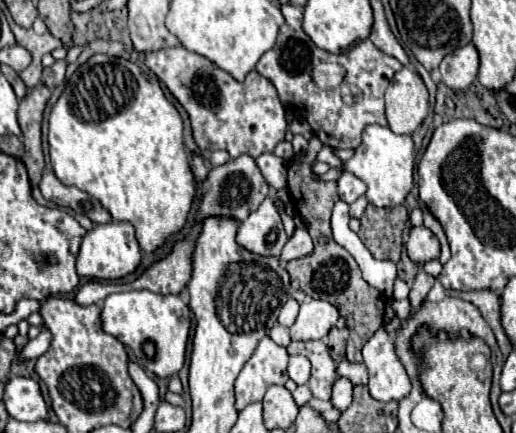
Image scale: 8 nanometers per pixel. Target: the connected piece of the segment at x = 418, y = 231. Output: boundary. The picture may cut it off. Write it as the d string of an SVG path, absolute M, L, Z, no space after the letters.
M414 226L410 230L406 250L408 250L410 260L416 264L426 264L428 260L434 260L440 256L438 238L432 234L432 230L428 230L424 226Z

